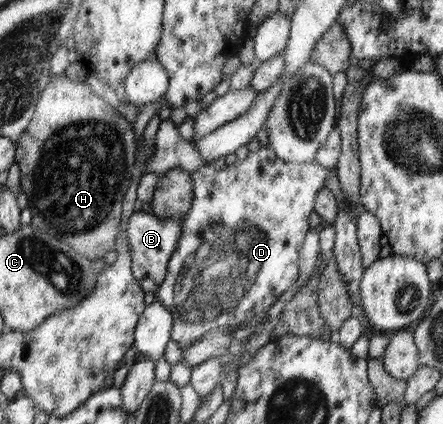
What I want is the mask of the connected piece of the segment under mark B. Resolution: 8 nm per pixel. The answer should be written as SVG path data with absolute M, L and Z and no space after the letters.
M132 211L126 221L124 236L128 250L132 254L132 270L140 279L146 292L157 293L159 285L165 281L167 265L177 247L180 235L183 234L183 218L159 218L144 211Z

